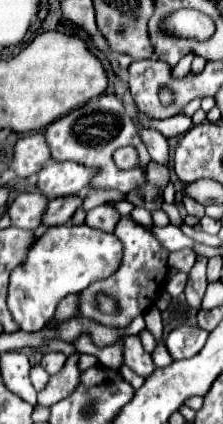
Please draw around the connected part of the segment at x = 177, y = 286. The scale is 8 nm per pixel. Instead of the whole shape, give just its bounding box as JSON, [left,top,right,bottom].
[165,272,189,298]

